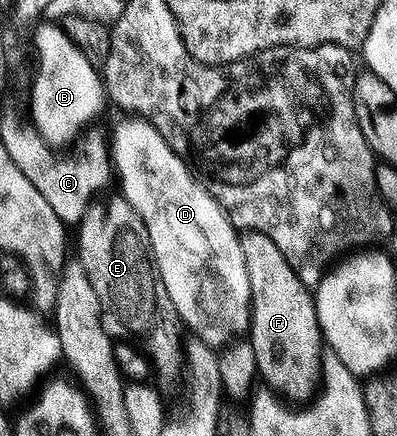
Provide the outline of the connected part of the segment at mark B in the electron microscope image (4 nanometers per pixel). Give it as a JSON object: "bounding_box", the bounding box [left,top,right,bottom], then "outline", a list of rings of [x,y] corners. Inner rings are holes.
{"bounding_box":[29,23,107,146],"outline":[[[60,23],[41,24],[33,32],[33,52],[37,55],[37,65],[33,68],[33,85],[29,88],[29,112],[31,123],[43,139],[54,146],[67,146],[71,140],[78,139],[77,131],[84,124],[89,124],[101,112],[101,107],[107,104],[105,86],[102,73],[98,65],[87,62],[79,46],[67,38],[67,34],[61,28]]]}

